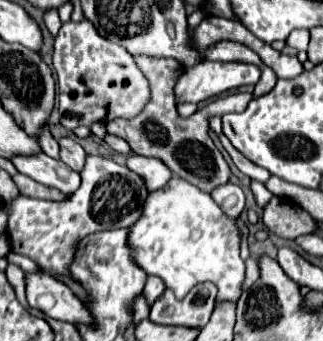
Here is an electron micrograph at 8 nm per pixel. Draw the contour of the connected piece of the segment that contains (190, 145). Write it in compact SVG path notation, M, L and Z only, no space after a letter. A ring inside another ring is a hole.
M146 56L136 58L136 64L150 82L150 90L152 90L150 104L134 120L110 120L110 124L106 124L106 130L112 136L124 138L130 144L130 148L134 150L134 154L160 158L174 174L182 176L184 180L190 180L194 186L198 186L200 190L204 190L208 194L214 188L228 184L232 172L230 172L224 156L220 154L220 150L216 150L214 142L210 142L208 118L224 116L228 112L243 112L253 98L252 93L226 94L202 109L198 109L194 116L180 118L176 112L176 102L174 102L174 84L176 84L178 76L182 74L184 66L174 58L146 58Z

